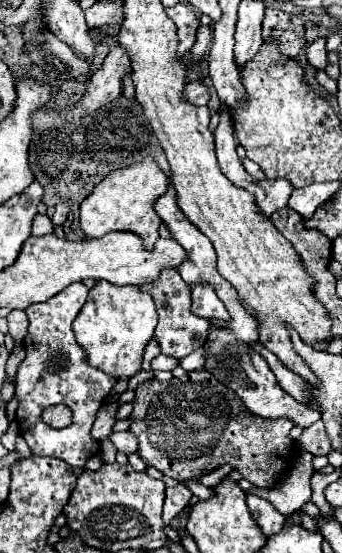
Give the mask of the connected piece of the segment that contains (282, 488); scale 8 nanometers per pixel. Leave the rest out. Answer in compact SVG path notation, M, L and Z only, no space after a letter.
M307 451L299 453L299 459L289 469L287 479L277 489L257 489L251 491L251 495L267 499L281 515L291 515L299 511L309 499L311 499L311 475L315 473L311 465L313 455Z

